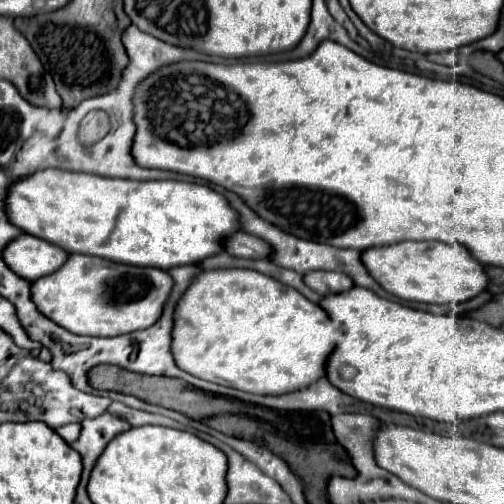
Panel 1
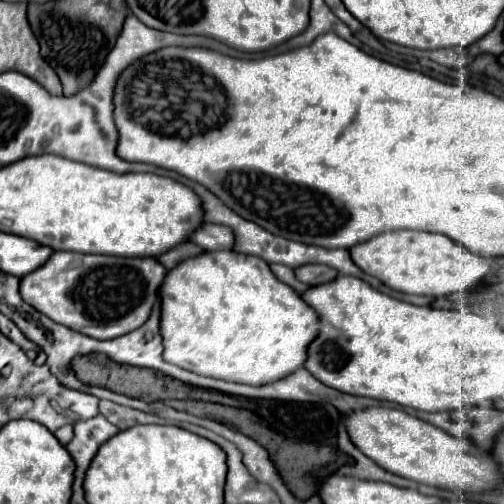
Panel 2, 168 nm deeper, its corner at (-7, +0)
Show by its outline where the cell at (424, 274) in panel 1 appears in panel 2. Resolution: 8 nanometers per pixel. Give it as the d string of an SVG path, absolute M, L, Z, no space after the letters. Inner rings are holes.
M390 230L388 234L378 234L376 238L370 238L368 242L360 242L360 244L352 246L350 250L352 250L352 260L366 274L378 278L380 282L384 282L386 286L390 286L394 290L408 292L408 294L422 294L422 296L430 296L430 298L438 298L438 296L454 294L454 292L466 292L470 288L474 288L482 280L482 276L488 272L486 258L472 254L470 250L452 242L444 234L428 234L422 230Z

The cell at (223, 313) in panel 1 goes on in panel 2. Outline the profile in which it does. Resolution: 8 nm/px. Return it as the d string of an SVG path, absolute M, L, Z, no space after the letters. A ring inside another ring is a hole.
M234 250L204 252L196 258L188 258L188 262L182 262L176 270L168 270L160 284L160 298L164 360L200 376L252 386L280 380L304 366L306 348L318 334L318 314L300 294L284 286L262 258L236 254Z

